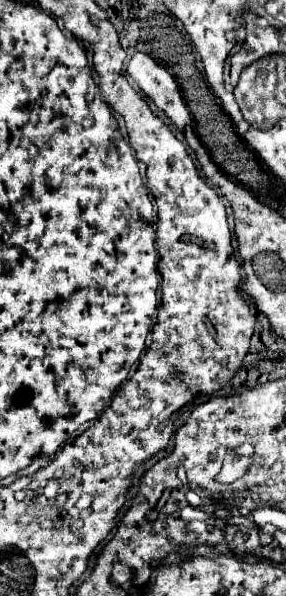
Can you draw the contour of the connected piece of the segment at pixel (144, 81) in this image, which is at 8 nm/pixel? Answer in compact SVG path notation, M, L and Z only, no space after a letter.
M137 53L127 65L127 73L179 131L185 131L191 125L191 115L180 88L165 67L155 63L149 55Z

